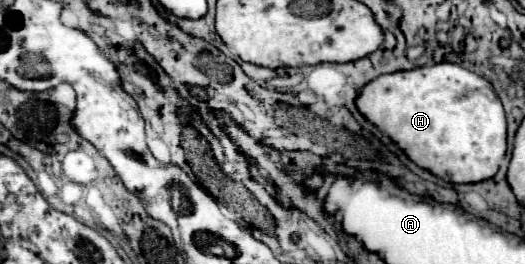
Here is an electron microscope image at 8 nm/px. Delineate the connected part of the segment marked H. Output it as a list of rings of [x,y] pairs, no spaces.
[[[441,62],[433,66],[423,66],[405,72],[383,74],[369,82],[359,98],[359,112],[383,130],[399,148],[419,166],[453,184],[475,184],[489,180],[497,174],[499,164],[507,152],[507,118],[503,104],[491,82],[483,76],[451,62]]]

